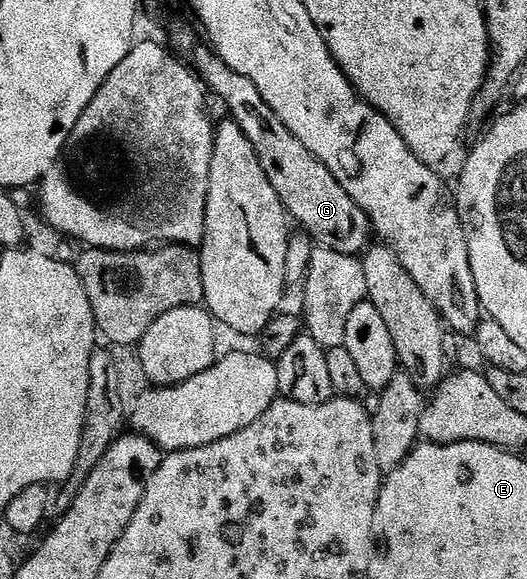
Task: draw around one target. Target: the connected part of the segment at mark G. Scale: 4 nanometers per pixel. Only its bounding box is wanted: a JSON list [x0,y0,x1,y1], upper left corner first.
[171,24,372,256]

